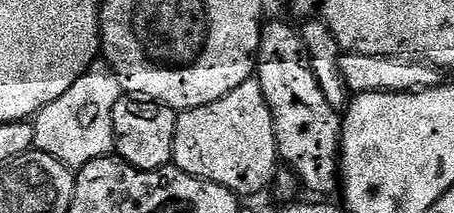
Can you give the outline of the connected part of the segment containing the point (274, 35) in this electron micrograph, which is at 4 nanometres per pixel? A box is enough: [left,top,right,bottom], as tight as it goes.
[255,21,342,194]

